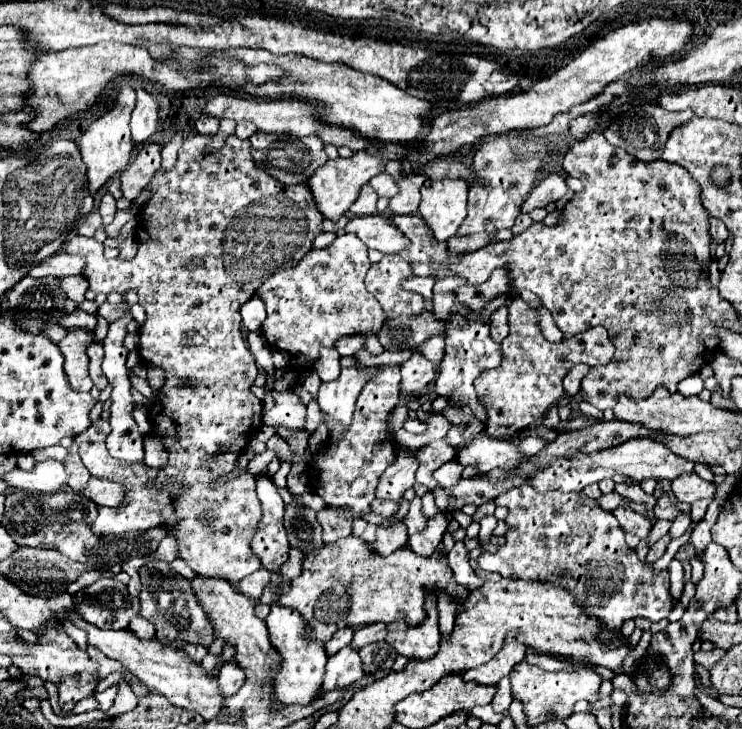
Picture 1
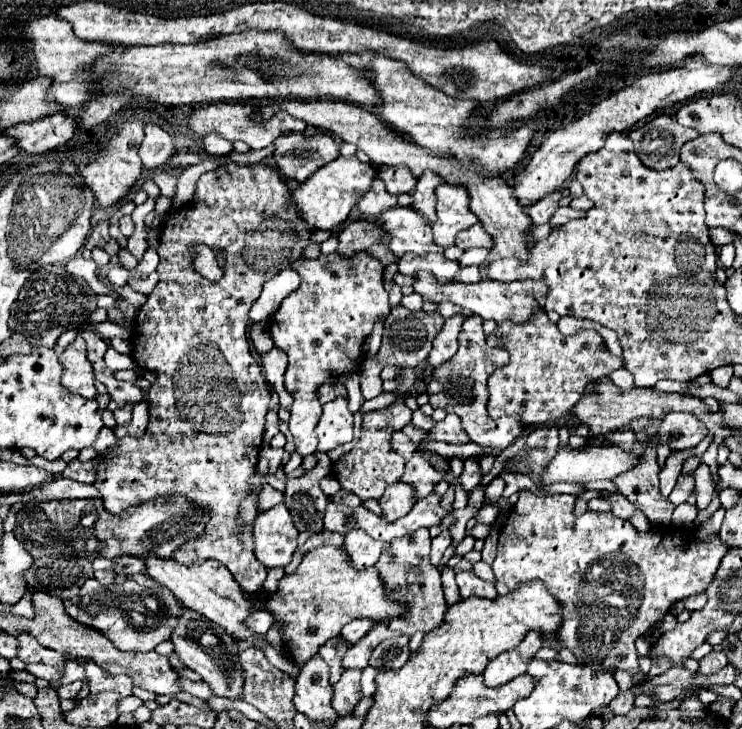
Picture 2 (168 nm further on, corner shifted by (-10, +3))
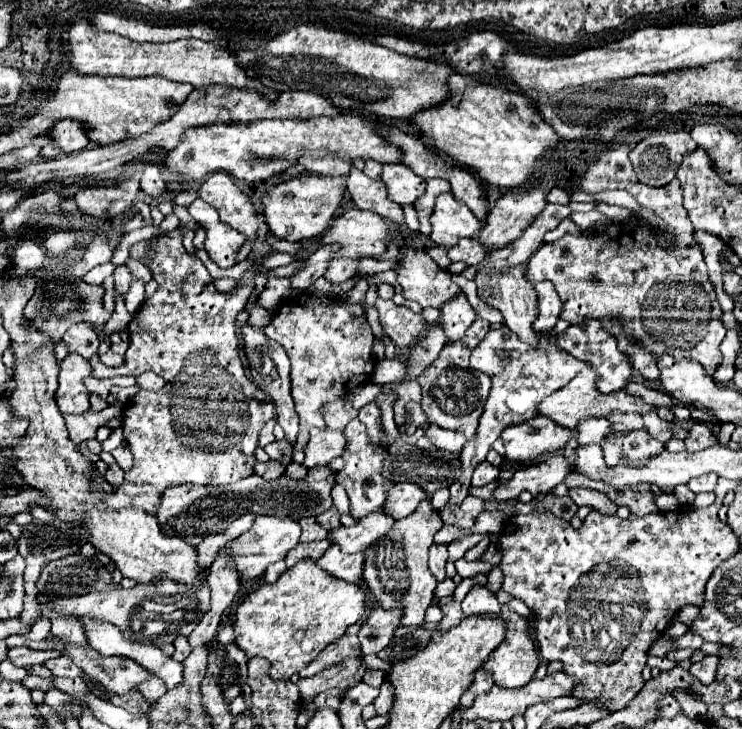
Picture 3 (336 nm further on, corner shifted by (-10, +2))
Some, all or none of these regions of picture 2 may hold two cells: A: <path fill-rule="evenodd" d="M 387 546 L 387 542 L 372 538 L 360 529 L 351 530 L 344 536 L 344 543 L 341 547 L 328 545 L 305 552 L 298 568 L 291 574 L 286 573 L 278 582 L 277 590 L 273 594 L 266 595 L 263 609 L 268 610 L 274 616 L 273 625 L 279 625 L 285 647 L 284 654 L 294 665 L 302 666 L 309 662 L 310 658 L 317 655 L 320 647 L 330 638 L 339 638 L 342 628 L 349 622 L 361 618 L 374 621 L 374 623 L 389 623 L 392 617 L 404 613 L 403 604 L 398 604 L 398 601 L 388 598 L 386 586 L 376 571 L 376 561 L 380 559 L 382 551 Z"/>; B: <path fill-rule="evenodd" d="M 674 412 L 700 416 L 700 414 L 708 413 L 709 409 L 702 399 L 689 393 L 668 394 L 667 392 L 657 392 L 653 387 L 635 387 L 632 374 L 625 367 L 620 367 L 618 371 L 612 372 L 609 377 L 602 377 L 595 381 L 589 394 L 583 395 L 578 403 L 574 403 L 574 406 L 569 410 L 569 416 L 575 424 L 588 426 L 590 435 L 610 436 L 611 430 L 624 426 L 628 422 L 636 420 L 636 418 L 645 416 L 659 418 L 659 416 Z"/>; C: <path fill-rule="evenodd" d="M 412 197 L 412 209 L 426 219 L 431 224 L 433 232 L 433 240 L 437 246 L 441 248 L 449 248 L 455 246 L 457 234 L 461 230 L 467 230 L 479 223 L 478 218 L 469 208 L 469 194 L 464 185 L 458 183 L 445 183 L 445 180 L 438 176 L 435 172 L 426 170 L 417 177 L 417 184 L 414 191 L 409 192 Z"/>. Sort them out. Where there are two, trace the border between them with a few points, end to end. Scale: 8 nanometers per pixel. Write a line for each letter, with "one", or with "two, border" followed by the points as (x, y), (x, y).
A: two, border (341, 547), (347, 561), (353, 567), (363, 569), (370, 565), (374, 566)
B: two, border (608, 377), (624, 390), (634, 388)
C: two, border (444, 183), (439, 185), (434, 191), (436, 218), (431, 225)

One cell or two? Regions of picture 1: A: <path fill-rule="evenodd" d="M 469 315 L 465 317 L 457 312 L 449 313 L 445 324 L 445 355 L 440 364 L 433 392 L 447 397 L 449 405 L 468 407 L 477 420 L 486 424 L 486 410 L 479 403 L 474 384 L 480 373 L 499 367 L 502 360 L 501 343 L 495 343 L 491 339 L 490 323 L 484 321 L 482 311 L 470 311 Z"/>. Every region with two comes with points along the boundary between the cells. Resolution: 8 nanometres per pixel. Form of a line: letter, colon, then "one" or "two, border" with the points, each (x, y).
A: one

